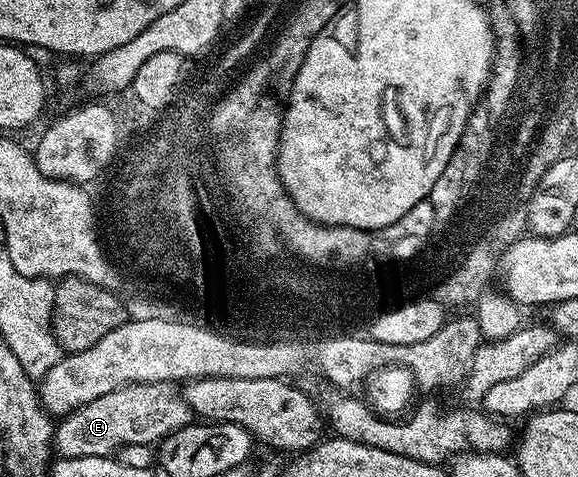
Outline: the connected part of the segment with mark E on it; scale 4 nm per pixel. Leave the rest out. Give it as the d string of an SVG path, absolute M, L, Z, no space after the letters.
M153 382L153 383L131 383L129 385L123 385L119 387L117 390L113 390L109 393L105 393L105 395L101 395L101 397L97 397L97 399L85 404L84 406L74 410L67 416L64 416L57 424L55 429L55 441L53 444L54 450L62 457L66 459L71 458L81 458L81 457L89 457L89 456L103 456L108 457L116 454L121 447L125 445L139 445L139 444L147 444L147 445L155 445L159 442L162 442L167 438L168 435L171 435L179 428L183 428L190 424L195 417L193 410L188 407L184 396L179 392L177 393L176 389L178 389L172 382Z

